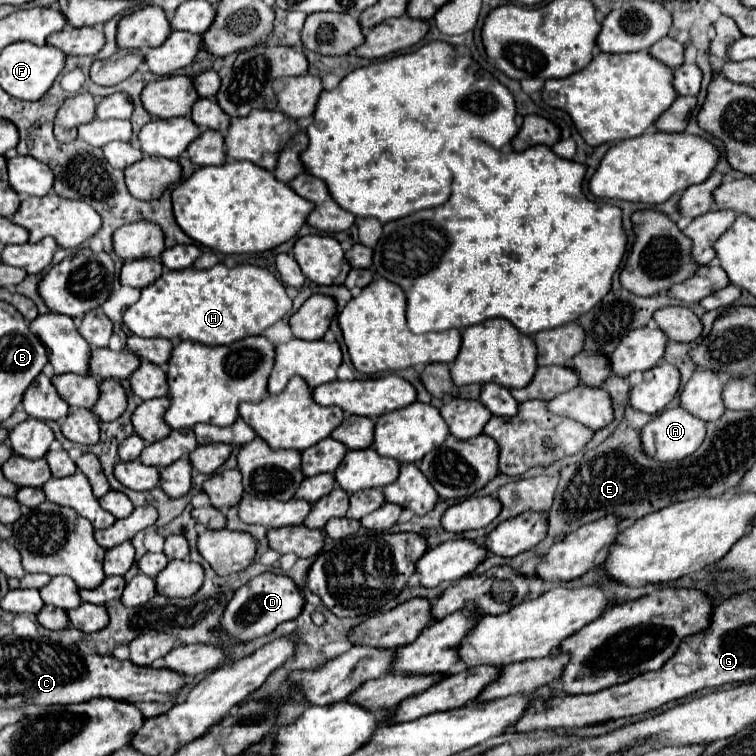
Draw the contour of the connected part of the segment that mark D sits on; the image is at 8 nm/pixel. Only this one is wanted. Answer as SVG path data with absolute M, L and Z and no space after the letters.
M263 572L259 576L255 576L253 580L249 580L247 584L243 584L235 596L231 598L231 602L225 608L223 620L221 620L221 628L225 632L225 640L223 644L227 644L231 640L231 644L235 642L249 642L257 636L269 634L277 624L283 624L291 618L297 618L301 614L305 606L305 598L301 588L283 574L273 574L273 572Z

